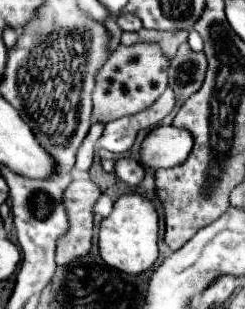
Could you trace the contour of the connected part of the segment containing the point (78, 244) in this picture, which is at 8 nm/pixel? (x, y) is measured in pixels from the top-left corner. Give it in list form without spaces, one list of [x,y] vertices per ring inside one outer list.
[[[90,179],[72,181],[64,193],[66,211],[70,213],[70,233],[58,241],[56,265],[64,267],[92,249],[94,229],[94,203],[100,199],[102,189]]]

